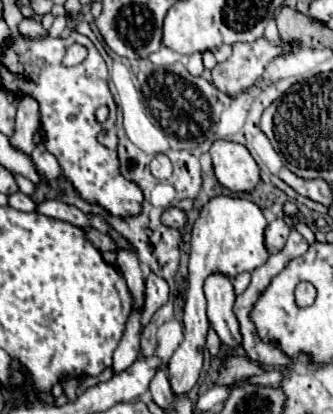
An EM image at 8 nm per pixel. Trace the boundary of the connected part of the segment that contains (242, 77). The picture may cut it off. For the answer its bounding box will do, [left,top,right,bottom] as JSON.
[212,38,282,96]

